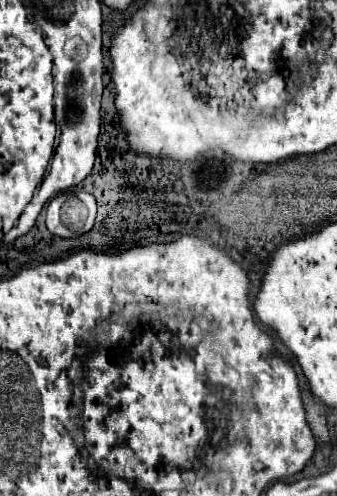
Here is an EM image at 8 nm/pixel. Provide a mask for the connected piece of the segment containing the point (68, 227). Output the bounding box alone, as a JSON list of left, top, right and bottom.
[47,191,95,237]

